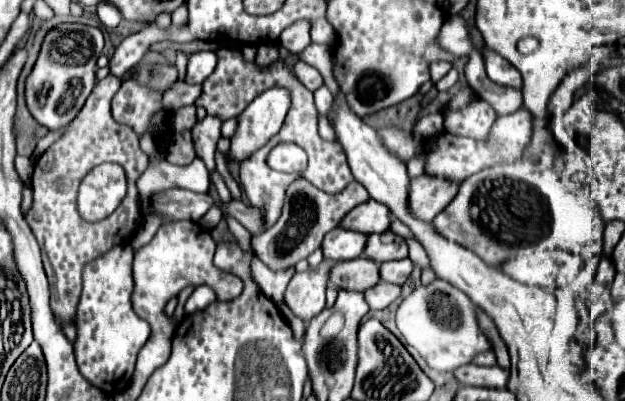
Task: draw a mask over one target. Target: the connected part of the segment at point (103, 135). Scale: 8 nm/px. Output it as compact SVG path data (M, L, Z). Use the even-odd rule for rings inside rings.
M109 74L99 80L85 102L83 110L77 118L67 126L67 132L43 152L34 165L31 188L33 191L33 206L25 214L33 234L39 242L42 262L47 275L51 296L50 305L57 320L73 322L79 294L81 294L81 272L83 266L115 244L131 242L135 230L141 224L139 210L139 194L135 188L135 180L149 166L147 154L139 148L139 138L129 126L121 126L111 116L111 98L121 86L121 78ZM103 162L115 162L123 166L127 176L127 194L121 206L101 222L85 222L77 212L77 188L83 176Z

